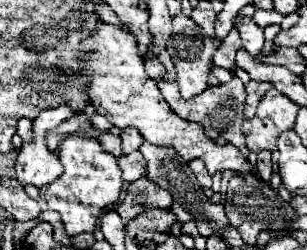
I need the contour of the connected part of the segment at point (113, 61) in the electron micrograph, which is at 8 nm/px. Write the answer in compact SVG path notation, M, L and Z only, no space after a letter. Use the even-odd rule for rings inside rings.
M98 24L96 34L82 42L80 66L90 70L92 84L90 84L90 102L96 106L100 114L108 118L110 124L118 128L136 128L144 140L158 146L172 146L184 160L202 158L206 162L206 170L210 176L222 170L234 170L238 174L252 172L254 168L242 156L242 152L232 146L218 146L204 136L202 124L194 124L190 120L182 120L176 112L170 110L162 94L158 92L156 80L152 80L144 70L144 58L138 54L136 38L116 26ZM88 52L92 56L88 56Z

